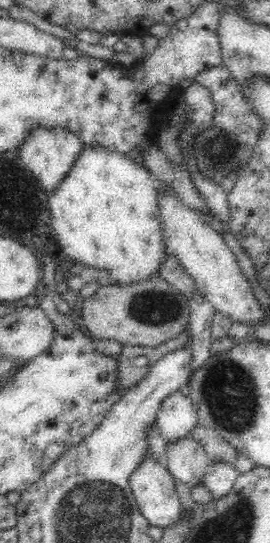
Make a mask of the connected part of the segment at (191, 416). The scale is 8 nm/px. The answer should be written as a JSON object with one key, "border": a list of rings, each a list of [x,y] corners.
{"border":[[[178,390],[172,395],[167,395],[156,412],[156,424],[160,434],[167,442],[176,442],[182,436],[190,435],[190,430],[197,425],[196,411],[192,402]]]}

